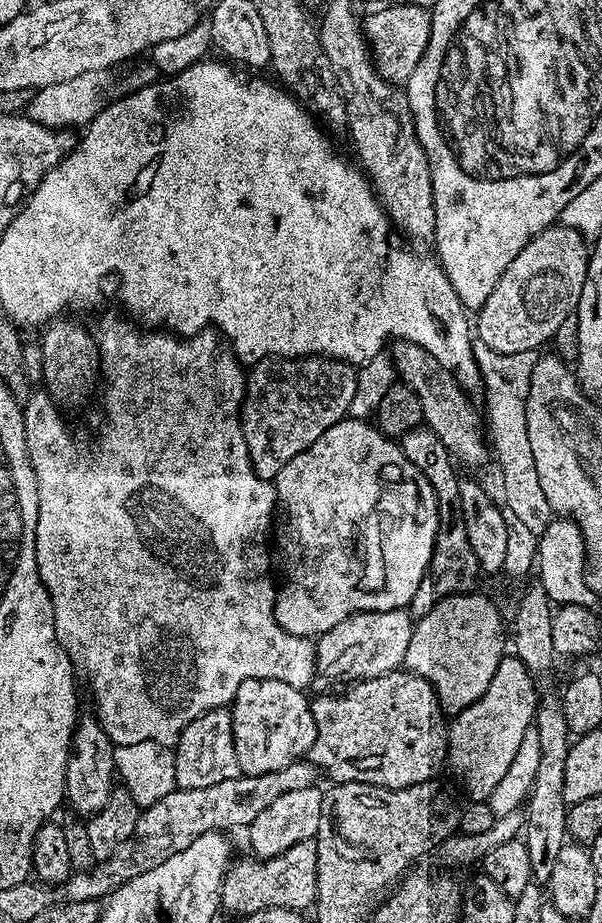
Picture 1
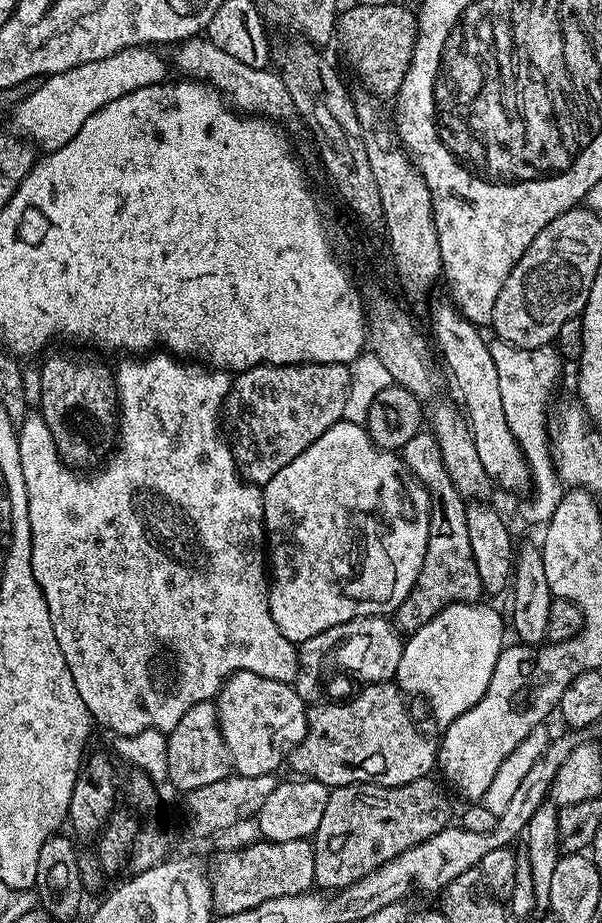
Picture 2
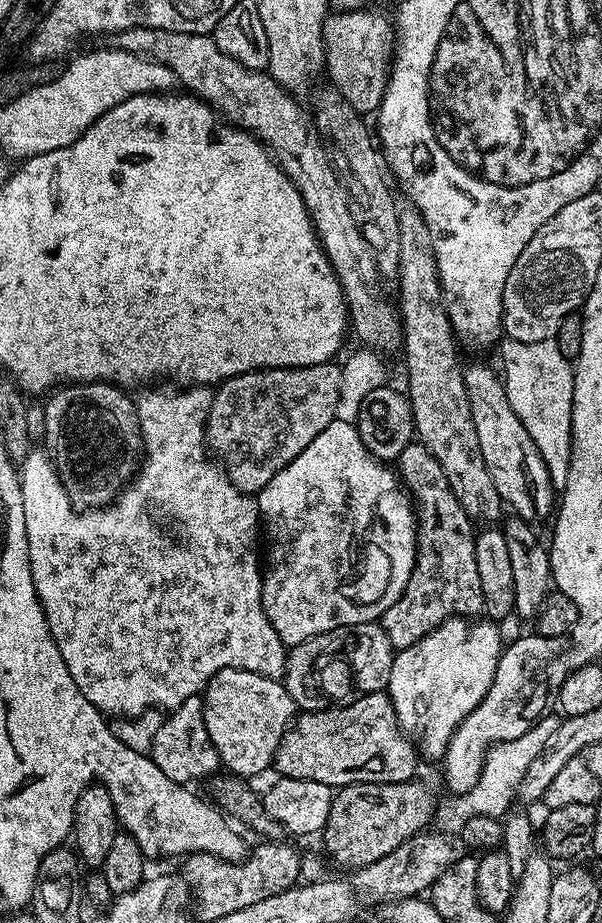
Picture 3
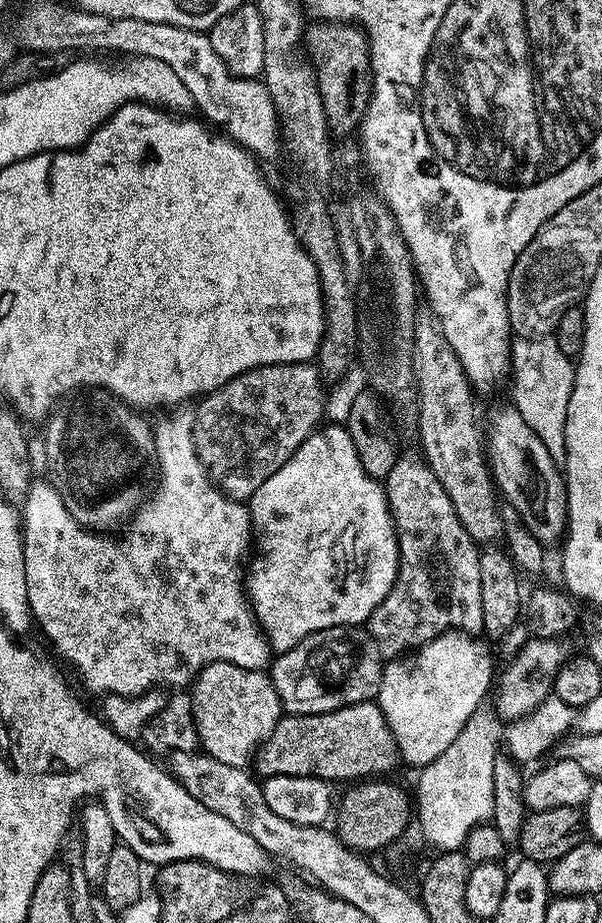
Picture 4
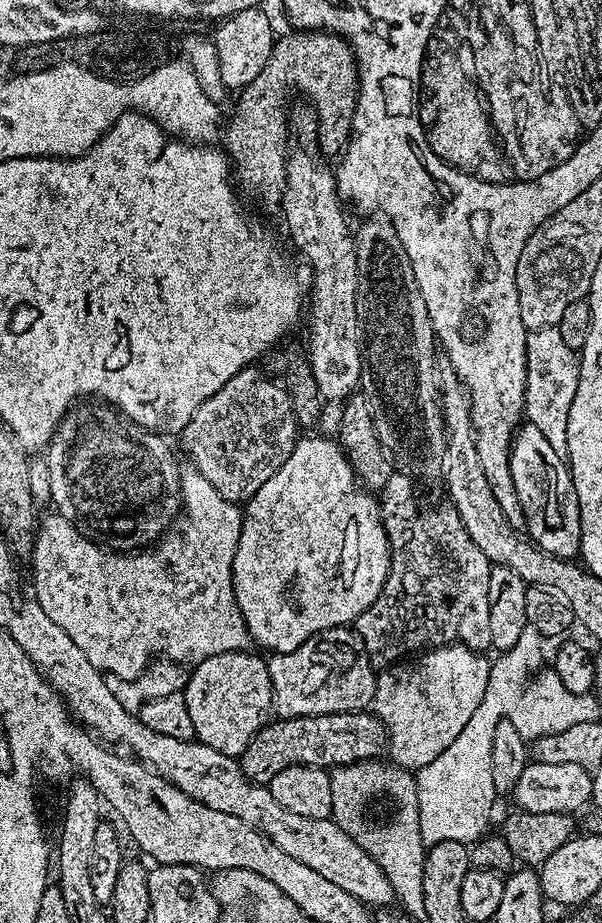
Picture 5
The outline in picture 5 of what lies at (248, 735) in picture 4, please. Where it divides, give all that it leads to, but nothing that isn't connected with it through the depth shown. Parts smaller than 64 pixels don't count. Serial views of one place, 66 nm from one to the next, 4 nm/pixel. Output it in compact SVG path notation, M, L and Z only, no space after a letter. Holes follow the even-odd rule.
M245 650L206 657L191 669L183 691L186 711L190 713L190 722L194 722L195 739L237 758L250 746L256 731L269 723L273 711L268 660L250 653Z

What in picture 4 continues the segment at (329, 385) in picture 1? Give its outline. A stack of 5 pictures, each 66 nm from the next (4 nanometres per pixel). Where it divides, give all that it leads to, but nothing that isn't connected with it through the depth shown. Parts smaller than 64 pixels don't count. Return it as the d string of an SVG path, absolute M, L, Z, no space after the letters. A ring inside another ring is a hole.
M313 363L306 364L271 364L269 367L254 368L250 371L243 372L242 375L236 376L230 382L224 383L223 386L217 388L214 392L207 394L203 397L199 404L195 407L195 426L192 431L192 437L195 440L195 449L198 450L199 458L204 464L204 467L209 469L209 476L213 479L216 486L220 488L225 495L228 495L233 500L246 502L250 500L255 490L270 478L271 474L285 465L298 450L298 446L305 441L305 439L319 427L319 424L325 417L327 389L324 378L320 375L319 369Z

